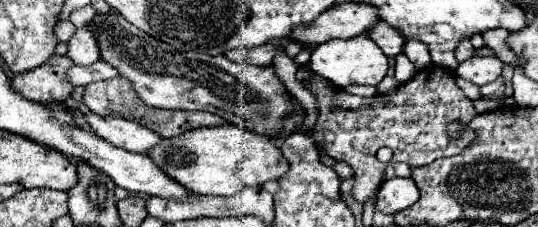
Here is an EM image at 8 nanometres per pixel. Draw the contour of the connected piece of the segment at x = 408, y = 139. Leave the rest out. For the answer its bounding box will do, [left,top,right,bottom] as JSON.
[277,64,477,204]

